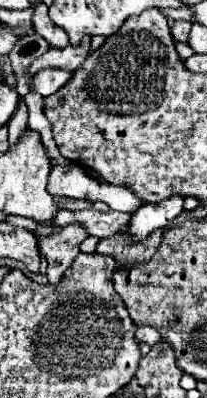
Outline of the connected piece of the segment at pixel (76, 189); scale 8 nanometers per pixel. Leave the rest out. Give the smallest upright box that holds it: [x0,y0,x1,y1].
[46,162,146,214]

